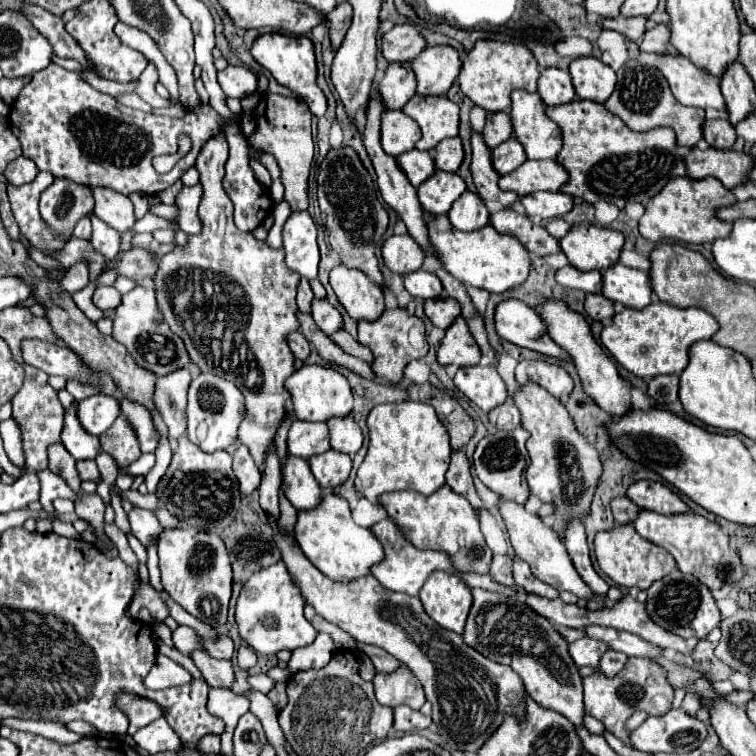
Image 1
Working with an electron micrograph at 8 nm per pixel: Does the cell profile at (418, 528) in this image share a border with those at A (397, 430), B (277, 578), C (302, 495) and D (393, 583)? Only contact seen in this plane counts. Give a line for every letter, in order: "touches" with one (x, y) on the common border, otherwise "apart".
A: touches (408, 490)
B: apart
C: apart
D: touches (425, 548)

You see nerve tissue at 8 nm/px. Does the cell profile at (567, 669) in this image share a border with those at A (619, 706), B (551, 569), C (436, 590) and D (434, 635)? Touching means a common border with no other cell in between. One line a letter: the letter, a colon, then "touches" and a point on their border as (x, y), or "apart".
A: touches (583, 696)
B: apart
C: touches (469, 611)
D: touches (494, 661)

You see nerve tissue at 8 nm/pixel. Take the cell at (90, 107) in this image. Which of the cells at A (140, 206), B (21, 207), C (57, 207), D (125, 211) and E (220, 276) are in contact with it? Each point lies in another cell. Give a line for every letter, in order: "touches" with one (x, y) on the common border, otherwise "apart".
A: touches (138, 192)
B: touches (49, 171)
C: touches (72, 181)
D: touches (110, 188)
E: touches (202, 146)

